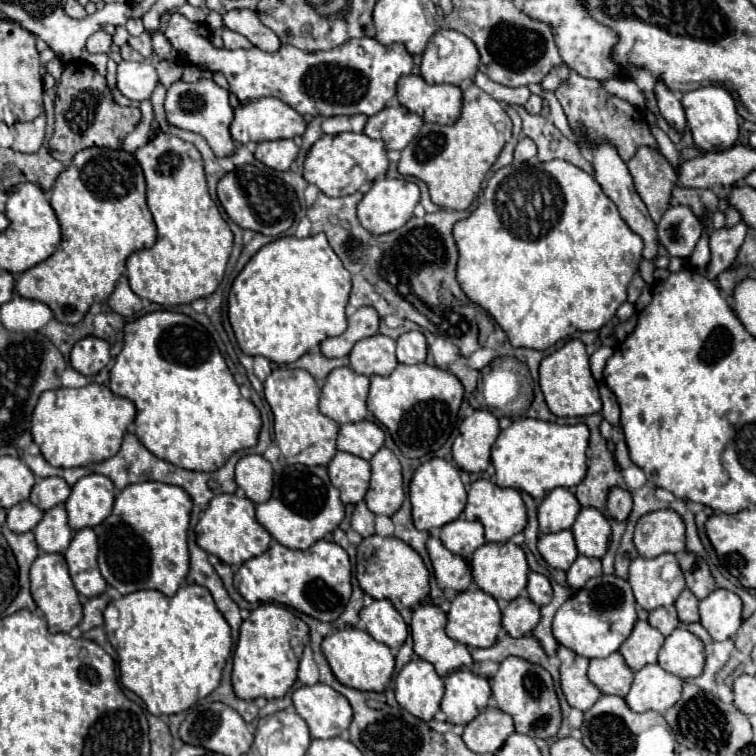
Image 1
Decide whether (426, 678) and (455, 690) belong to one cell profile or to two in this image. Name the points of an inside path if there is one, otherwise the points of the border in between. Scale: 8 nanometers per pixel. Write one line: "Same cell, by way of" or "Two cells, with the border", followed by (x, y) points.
Two cells, with the border (440, 714), (440, 704), (445, 694), (445, 684), (443, 679)

